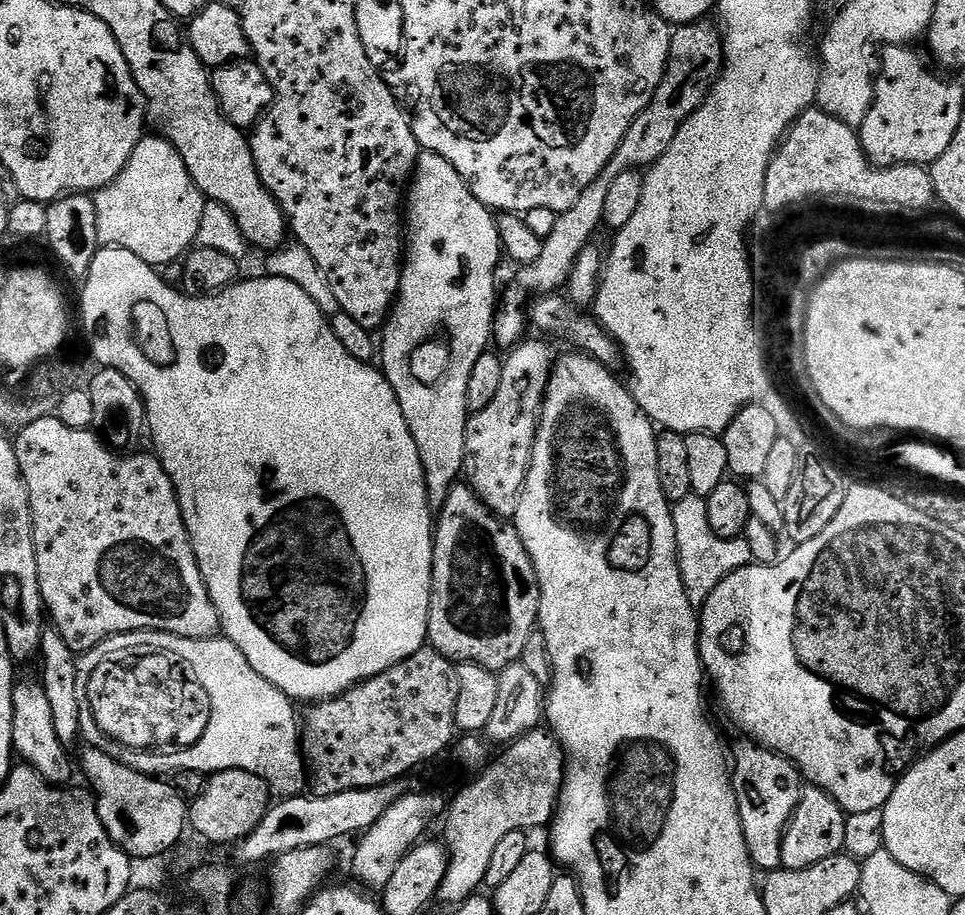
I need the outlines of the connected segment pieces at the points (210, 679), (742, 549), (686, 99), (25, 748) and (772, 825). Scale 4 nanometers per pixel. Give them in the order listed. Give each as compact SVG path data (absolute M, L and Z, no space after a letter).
M127 632L106 638L106 642L83 653L84 672L88 672L88 668L97 670L101 665L100 656L112 656L112 652L132 652L132 648L140 648L140 644L148 644L148 648L180 648L180 652L188 656L184 664L192 669L194 680L203 684L212 699L212 713L206 732L197 744L169 751L172 752L169 756L155 756L155 751L143 748L128 748L107 736L98 726L91 708L90 694L84 689L84 680L80 680L78 722L85 745L102 750L102 754L110 754L110 758L122 762L122 766L147 776L164 778L177 772L211 774L246 770L250 774L258 774L258 778L266 781L277 797L299 796L305 791L306 761L302 751L302 724L296 721L297 705L292 697L266 682L266 678L262 678L262 674L246 662L246 654L242 654L234 642L226 638L195 640L169 632Z
M687 496L673 505L672 521L675 526L676 551L679 558L680 573L687 588L687 597L693 607L700 608L713 592L713 588L736 569L744 568L753 561L750 544L744 537L722 539L714 534L707 517L706 498Z
M707 19L696 20L693 24L679 25L673 31L668 65L650 106L646 106L646 110L642 110L642 114L638 114L638 118L634 118L630 130L626 130L626 138L622 138L622 146L618 146L614 158L610 158L610 162L602 170L599 178L590 182L590 186L586 186L586 190L582 190L582 198L578 198L578 202L570 210L559 213L554 230L551 231L548 239L544 240L541 257L535 262L523 265L517 271L520 273L516 276L516 288L510 289L505 296L503 293L502 303L497 307L496 318L492 322L492 340L497 349L511 350L525 339L526 333L524 331L529 331L530 328L526 311L526 301L529 298L535 297L537 294L555 293L557 290L563 289L571 280L574 262L578 262L578 254L582 254L584 247L593 243L594 237L592 235L598 230L601 231L604 222L602 210L606 207L606 190L610 186L610 182L614 182L614 178L618 178L618 174L623 172L644 170L656 164L658 158L662 158L662 154L666 154L666 150L670 150L670 142L674 142L674 134L678 134L678 130L686 122L686 118L690 118L690 114L697 112L704 104L704 99L708 97L708 93L712 91L716 81L720 79L720 73L724 71L722 32L717 25L715 28L714 25L708 23Z
M39 679L24 680L15 685L12 690L12 705L14 706L14 734L12 735L12 746L15 755L19 757L23 763L28 764L34 770L38 770L38 774L42 774L42 778L46 778L51 784L57 786L68 786L73 783L72 780L72 764L74 768L74 760L71 760L69 749L64 747L64 743L58 738L58 733L54 731L54 717L50 710L50 698L46 698L46 690Z
M755 742L744 743L748 744L740 744L730 752L732 785L738 798L738 814L742 834L746 838L746 850L753 865L761 873L767 874L780 868L784 831L800 801L802 777L800 769L791 760L777 756L769 748Z

